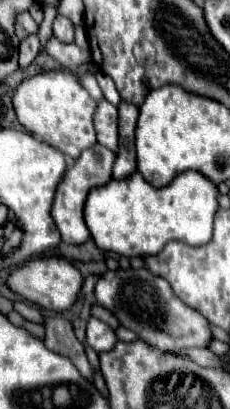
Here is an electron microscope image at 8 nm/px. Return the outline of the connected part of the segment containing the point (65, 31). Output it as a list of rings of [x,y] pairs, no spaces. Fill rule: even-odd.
[[[57,16],[53,22],[53,34],[61,42],[73,42],[73,22],[65,16]]]

